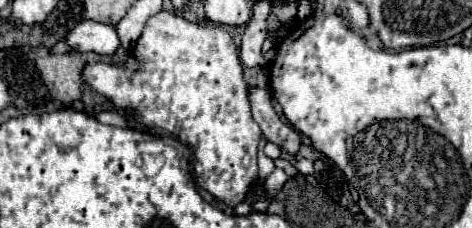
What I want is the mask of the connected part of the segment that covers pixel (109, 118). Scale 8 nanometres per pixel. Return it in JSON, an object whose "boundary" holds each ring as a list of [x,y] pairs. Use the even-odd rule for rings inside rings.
{"boundary":[[[99,112],[95,118],[97,118],[101,124],[111,124],[111,126],[121,126],[121,128],[127,126],[125,118],[123,118],[119,112]]]}

